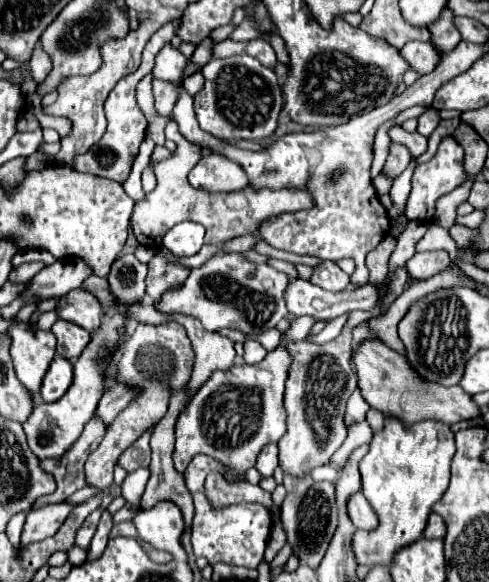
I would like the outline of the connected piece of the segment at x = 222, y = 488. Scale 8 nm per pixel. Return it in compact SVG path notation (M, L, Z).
M212 471L206 477L206 497L212 501L214 507L224 507L232 503L260 503L264 507L272 507L270 493L262 491L258 485L250 485L246 481L240 481L236 485L226 485L222 475Z

